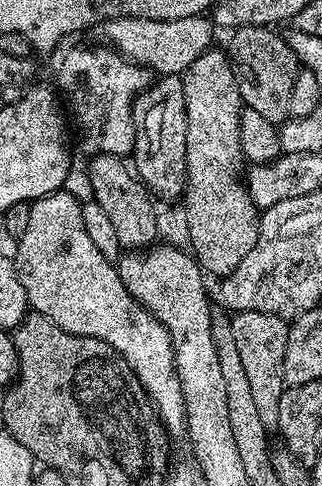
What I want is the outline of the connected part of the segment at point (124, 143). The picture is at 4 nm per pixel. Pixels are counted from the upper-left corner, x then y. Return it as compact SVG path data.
M98 46L75 47L60 61L58 90L61 95L63 90L66 110L75 114L75 123L83 134L83 147L87 153L127 157L135 149L131 105L136 95L149 86L149 71L128 62L112 49Z

